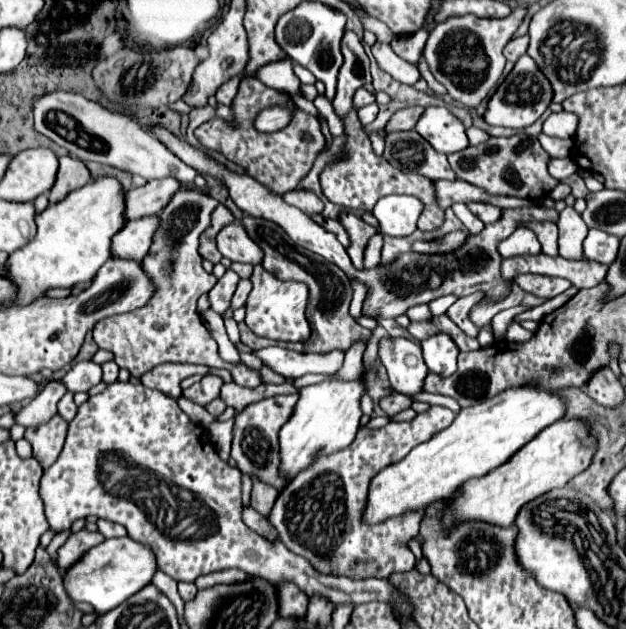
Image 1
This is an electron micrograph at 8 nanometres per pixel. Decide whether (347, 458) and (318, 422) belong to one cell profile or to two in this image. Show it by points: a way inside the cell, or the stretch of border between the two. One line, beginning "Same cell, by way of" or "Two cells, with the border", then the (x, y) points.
Two cells, with the border (285, 484), (293, 481), (294, 477), (298, 476), (298, 473), (310, 467), (319, 456), (333, 455), (342, 449), (346, 449), (357, 437), (360, 427)

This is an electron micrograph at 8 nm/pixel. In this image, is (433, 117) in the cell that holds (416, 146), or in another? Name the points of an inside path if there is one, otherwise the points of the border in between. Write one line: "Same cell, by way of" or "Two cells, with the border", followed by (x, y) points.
Two cells, with the border (415, 130), (438, 153), (445, 153), (447, 156)

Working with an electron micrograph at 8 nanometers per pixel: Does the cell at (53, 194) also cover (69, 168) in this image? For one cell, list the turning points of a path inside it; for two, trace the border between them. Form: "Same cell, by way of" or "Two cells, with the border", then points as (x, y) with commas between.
Same cell, by way of (62, 181)

